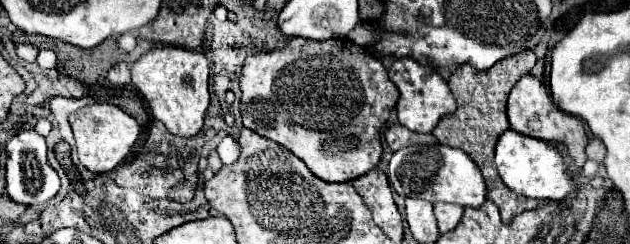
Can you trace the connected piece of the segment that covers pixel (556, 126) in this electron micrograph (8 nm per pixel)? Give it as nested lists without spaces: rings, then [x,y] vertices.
[[[524,75],[510,91],[508,95],[508,109],[506,109],[506,115],[508,115],[508,123],[510,123],[510,129],[520,133],[520,135],[526,135],[526,137],[534,137],[534,139],[540,139],[540,141],[546,141],[546,143],[562,143],[570,155],[570,159],[574,161],[576,167],[582,167],[584,161],[586,161],[586,143],[588,143],[588,133],[586,133],[586,127],[584,127],[584,121],[558,109],[552,101],[552,95],[550,91],[546,89],[546,85],[534,77],[534,75]]]

